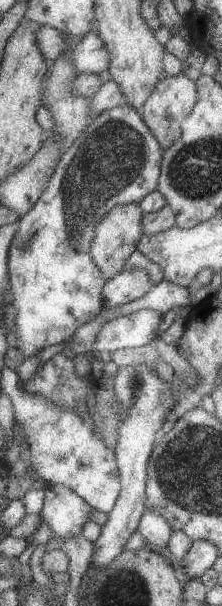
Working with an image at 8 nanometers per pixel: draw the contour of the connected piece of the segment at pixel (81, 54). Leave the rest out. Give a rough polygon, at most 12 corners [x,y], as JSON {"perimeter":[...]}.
{"perimeter":[[88,32],[69,54],[76,73],[98,75],[108,67],[108,52]]}

